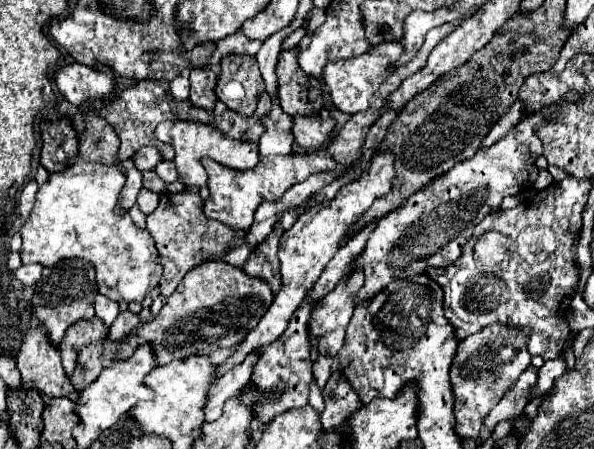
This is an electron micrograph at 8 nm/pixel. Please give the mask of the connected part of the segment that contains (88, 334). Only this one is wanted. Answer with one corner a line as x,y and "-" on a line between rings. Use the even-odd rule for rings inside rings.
94,317
92,321
78,321
76,325
72,325
60,343
60,355
66,375
70,377
70,373
74,371
78,363
78,349
82,349
82,345
96,345
98,341
106,339
108,327
98,317

